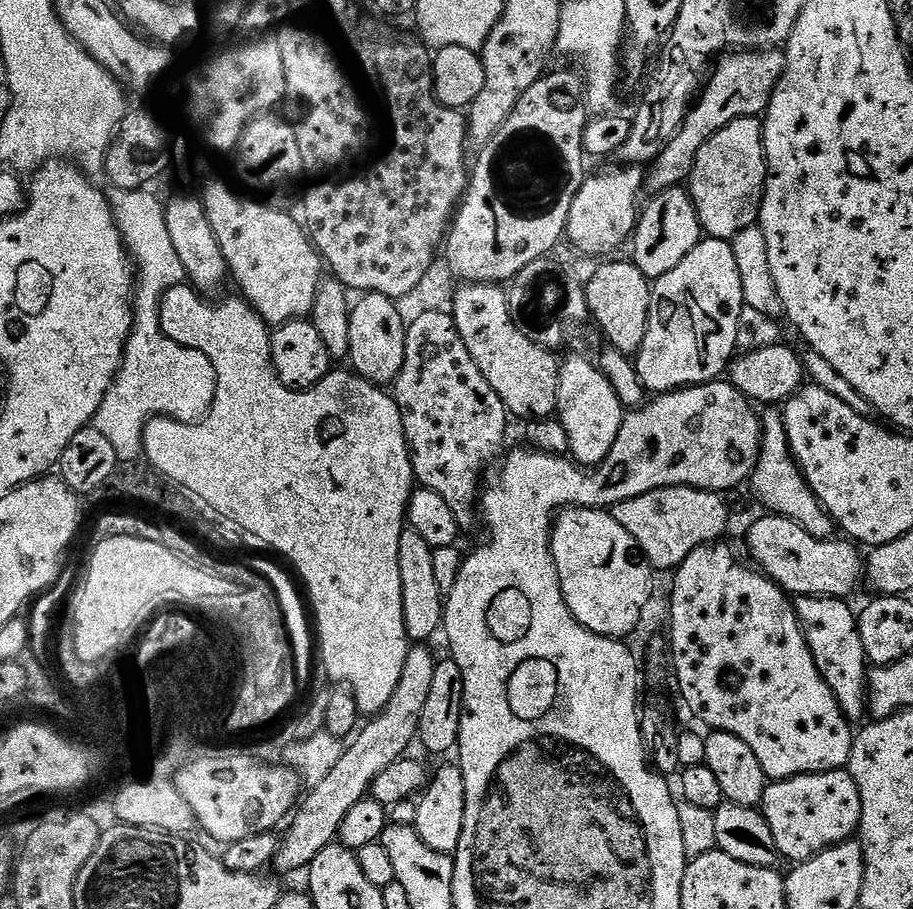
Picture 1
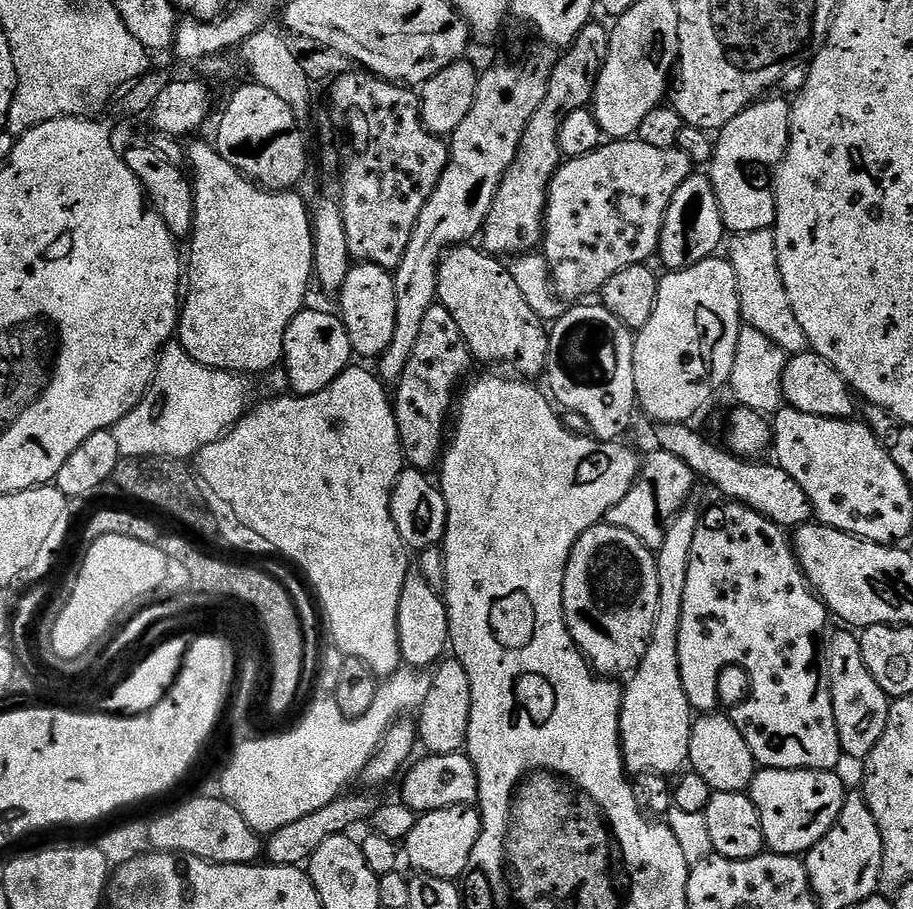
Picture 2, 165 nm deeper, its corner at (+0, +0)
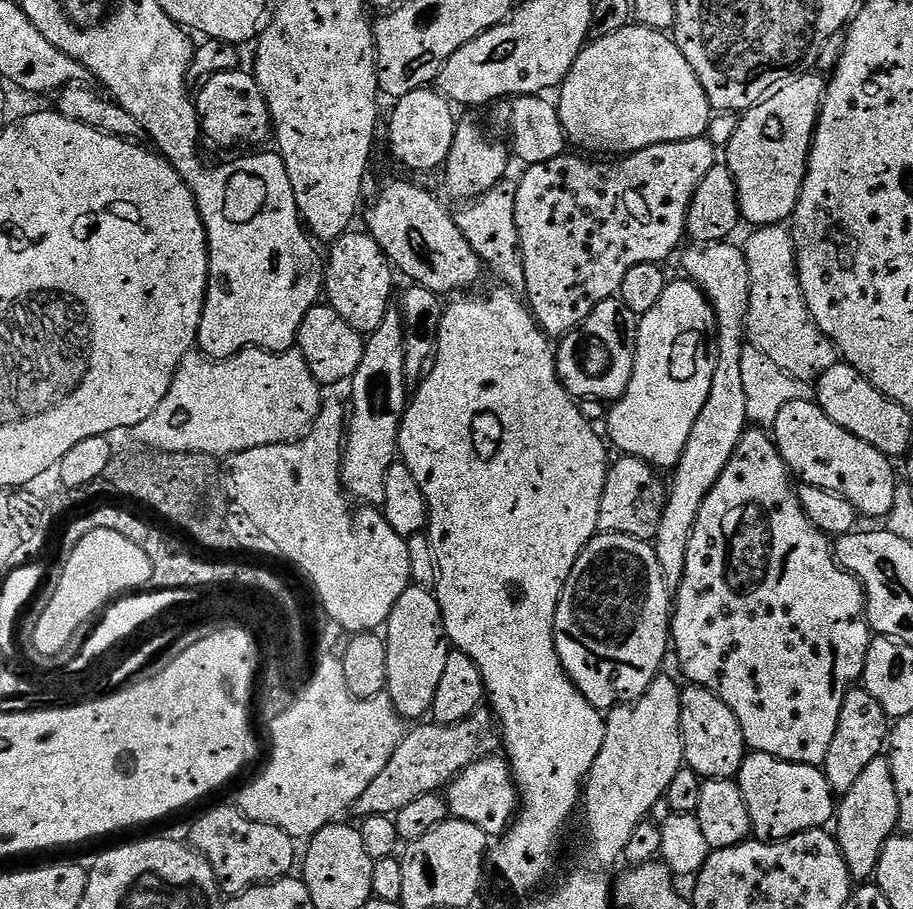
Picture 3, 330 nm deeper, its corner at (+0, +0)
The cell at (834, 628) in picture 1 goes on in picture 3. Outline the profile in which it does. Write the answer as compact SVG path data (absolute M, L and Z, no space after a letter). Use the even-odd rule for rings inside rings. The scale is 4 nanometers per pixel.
M862 686L853 687L844 696L842 710L838 714L838 730L834 730L834 742L830 742L830 750L826 750L826 758L822 765L824 777L828 780L833 793L843 794L858 782L862 770L874 762L886 748L890 735L890 717L886 710Z

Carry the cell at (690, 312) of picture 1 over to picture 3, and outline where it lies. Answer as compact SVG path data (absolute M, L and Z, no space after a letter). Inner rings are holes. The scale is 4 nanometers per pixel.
M687 278L679 279L673 279L666 285L654 310L639 317L634 374L630 378L630 386L611 405L606 417L607 439L610 444L612 439L611 447L616 447L617 453L636 456L657 470L675 469L680 461L686 438L690 438L690 430L694 430L694 422L698 422L698 414L702 414L706 398L710 398L710 382L716 365L716 315L712 303L705 298L698 285Z

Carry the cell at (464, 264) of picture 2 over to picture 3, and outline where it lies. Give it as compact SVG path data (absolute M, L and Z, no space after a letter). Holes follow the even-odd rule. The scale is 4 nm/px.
M396 180L386 185L376 205L368 212L366 231L378 242L393 269L399 275L401 272L409 276L413 285L447 294L455 288L468 288L480 280L480 258L455 225L453 213L440 205L438 197L431 196L416 184Z

